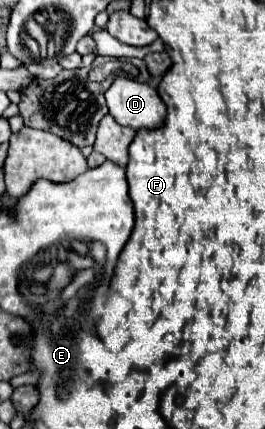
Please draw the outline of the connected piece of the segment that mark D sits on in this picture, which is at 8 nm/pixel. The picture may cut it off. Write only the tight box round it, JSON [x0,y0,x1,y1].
[105,77,165,129]

